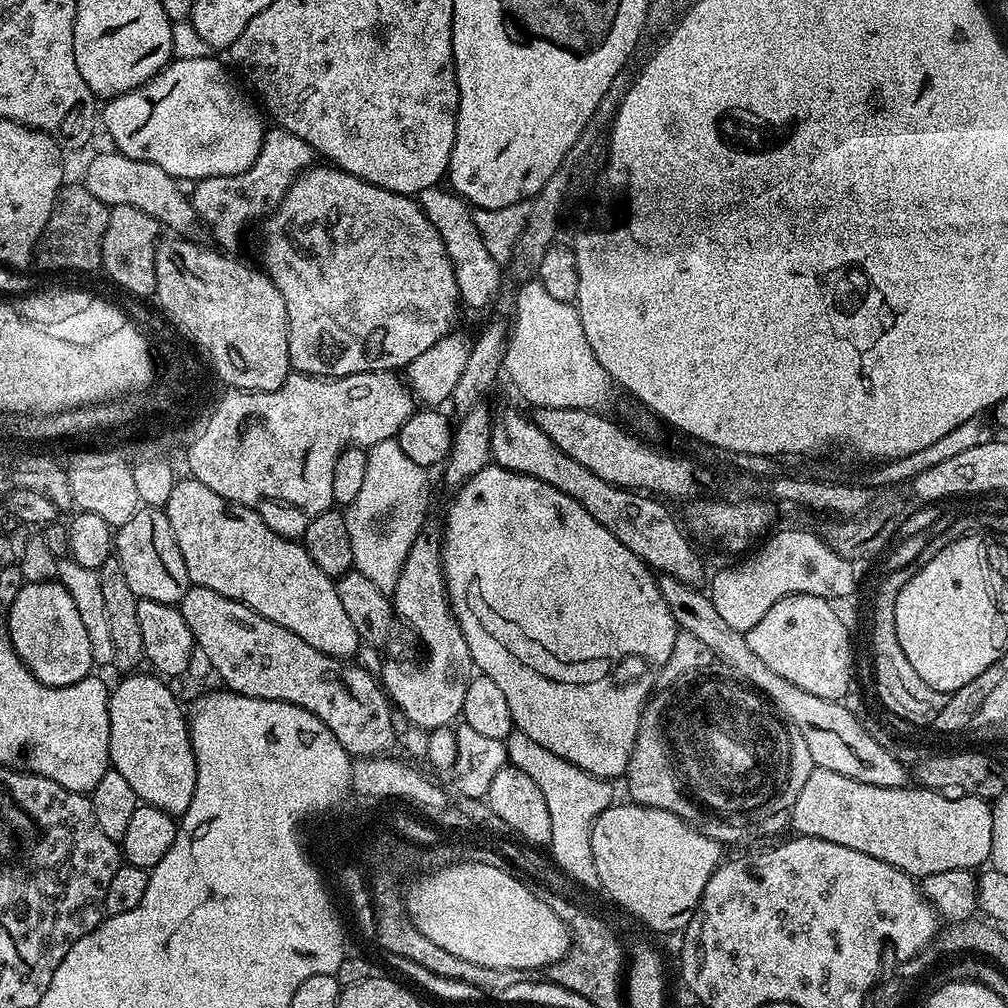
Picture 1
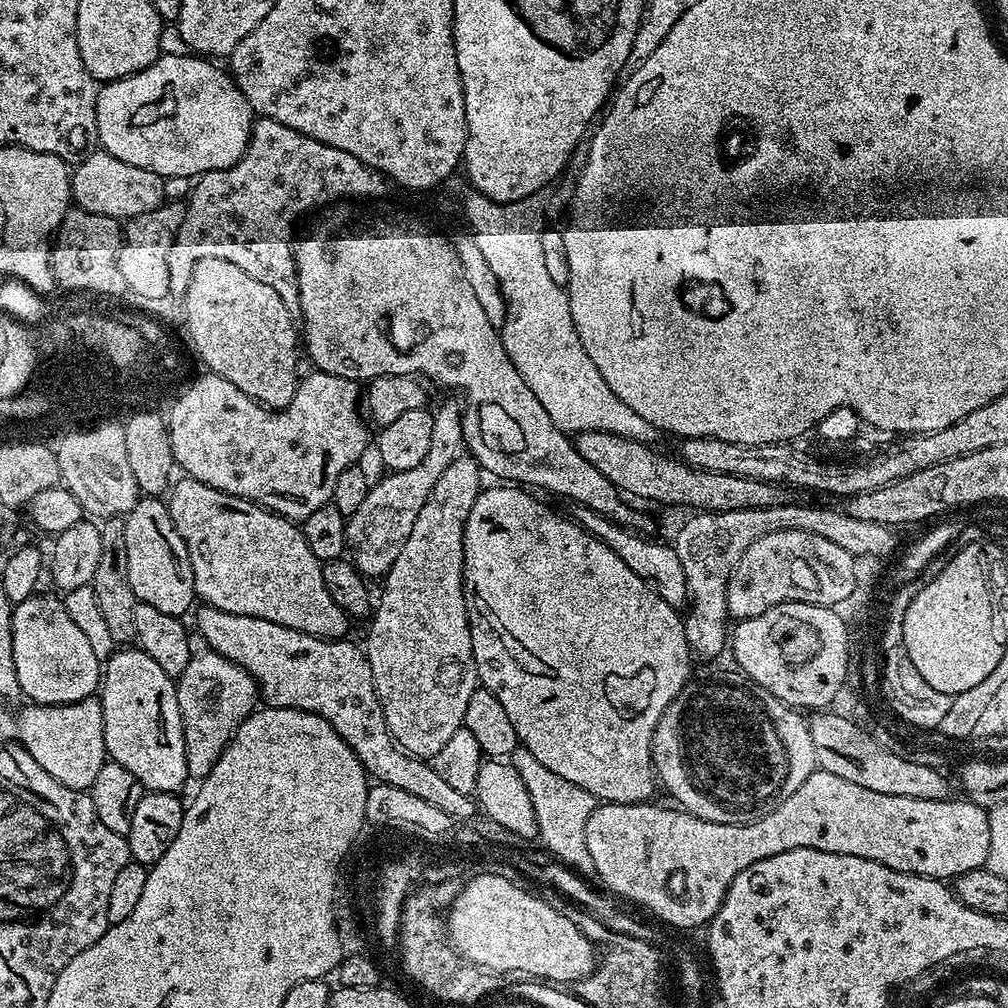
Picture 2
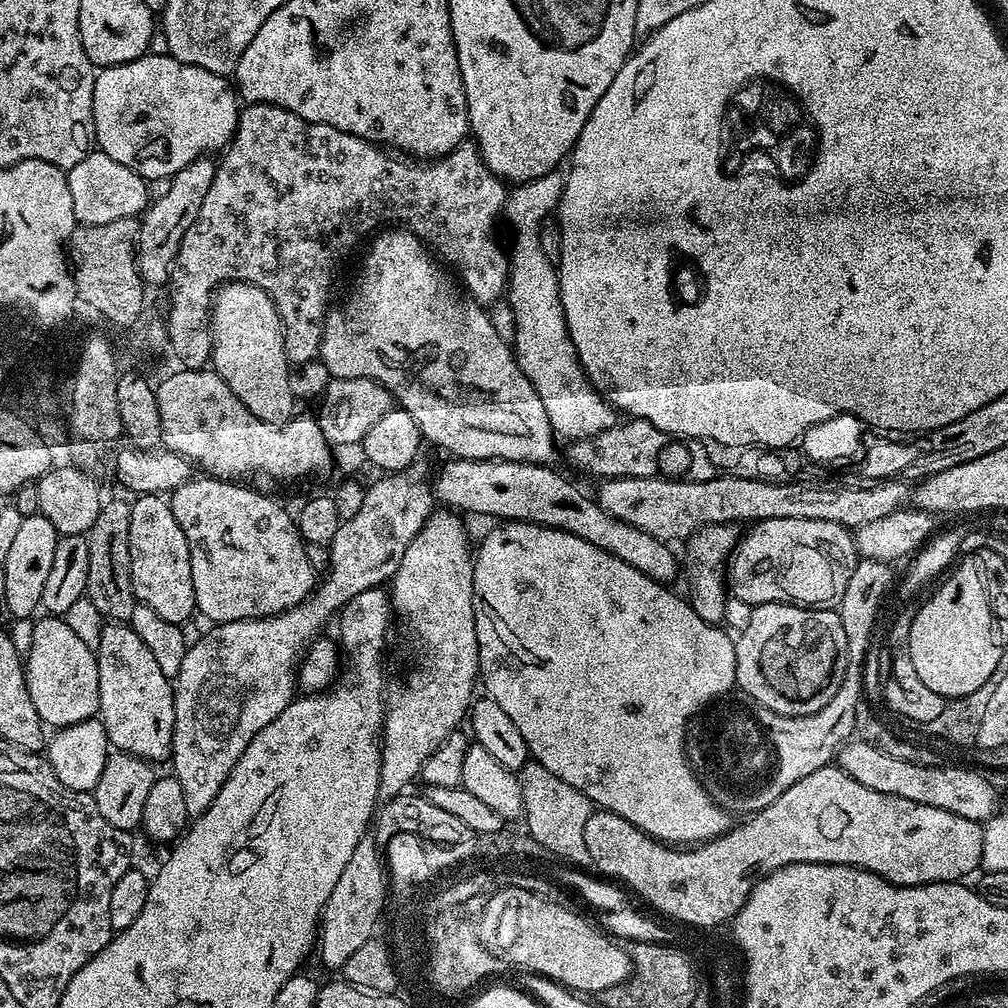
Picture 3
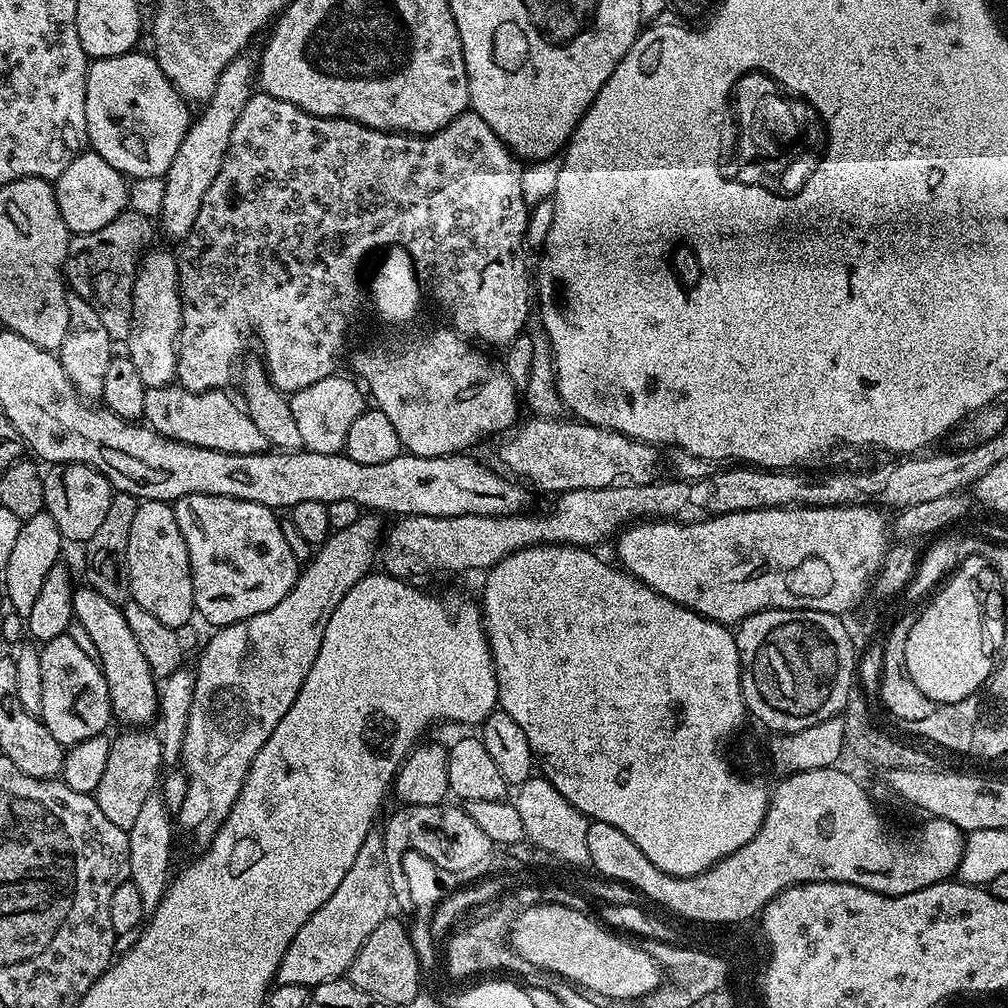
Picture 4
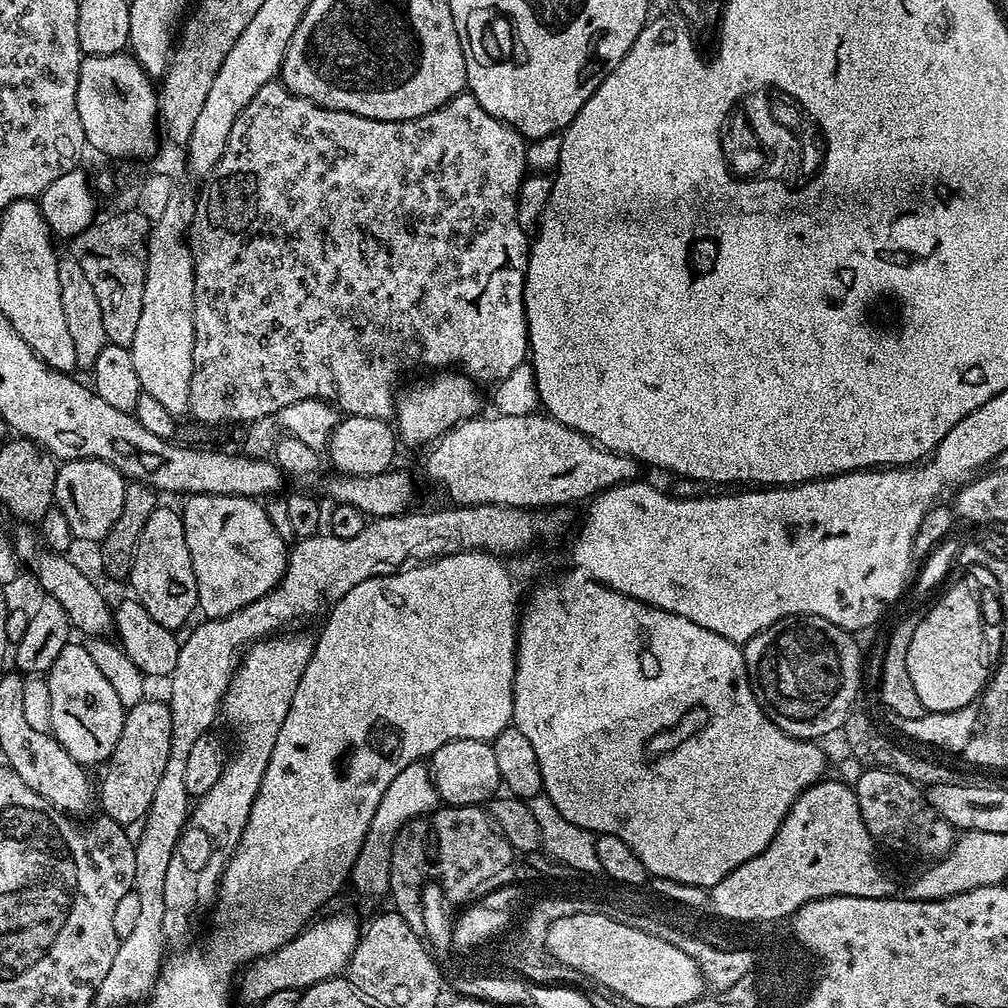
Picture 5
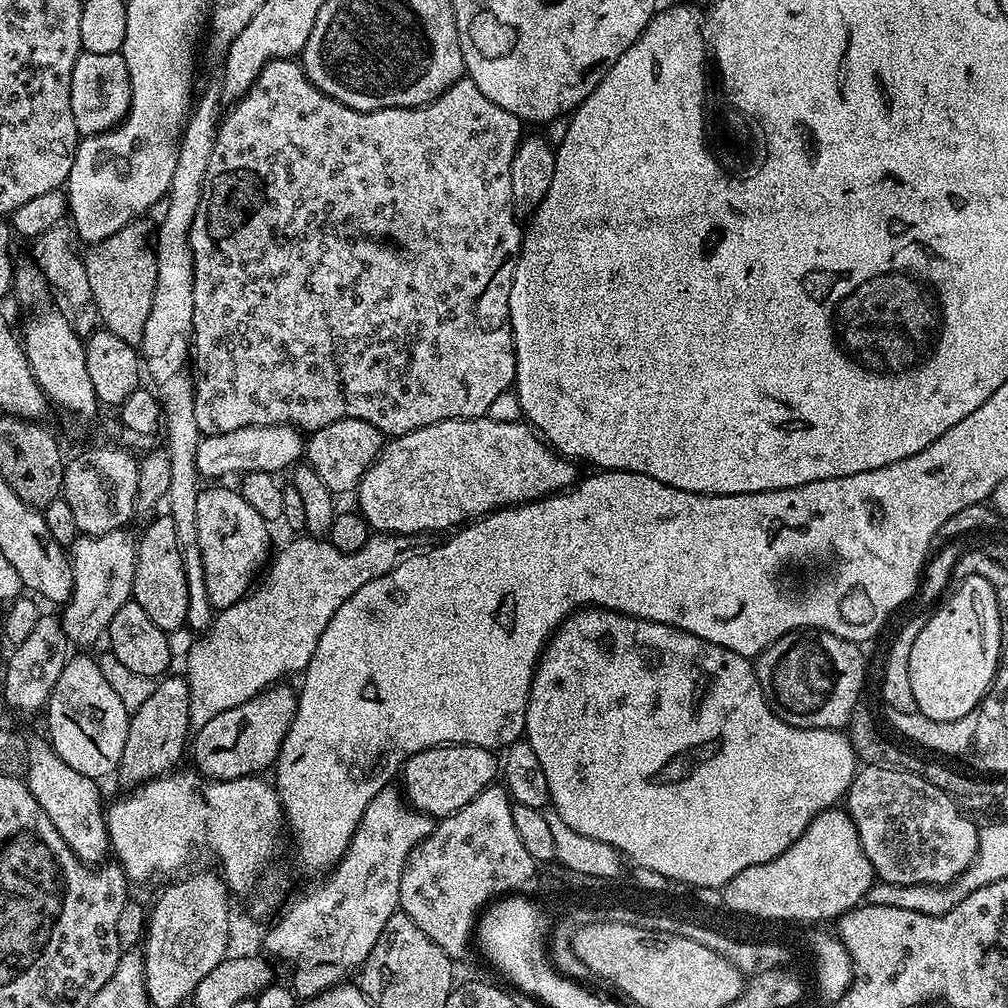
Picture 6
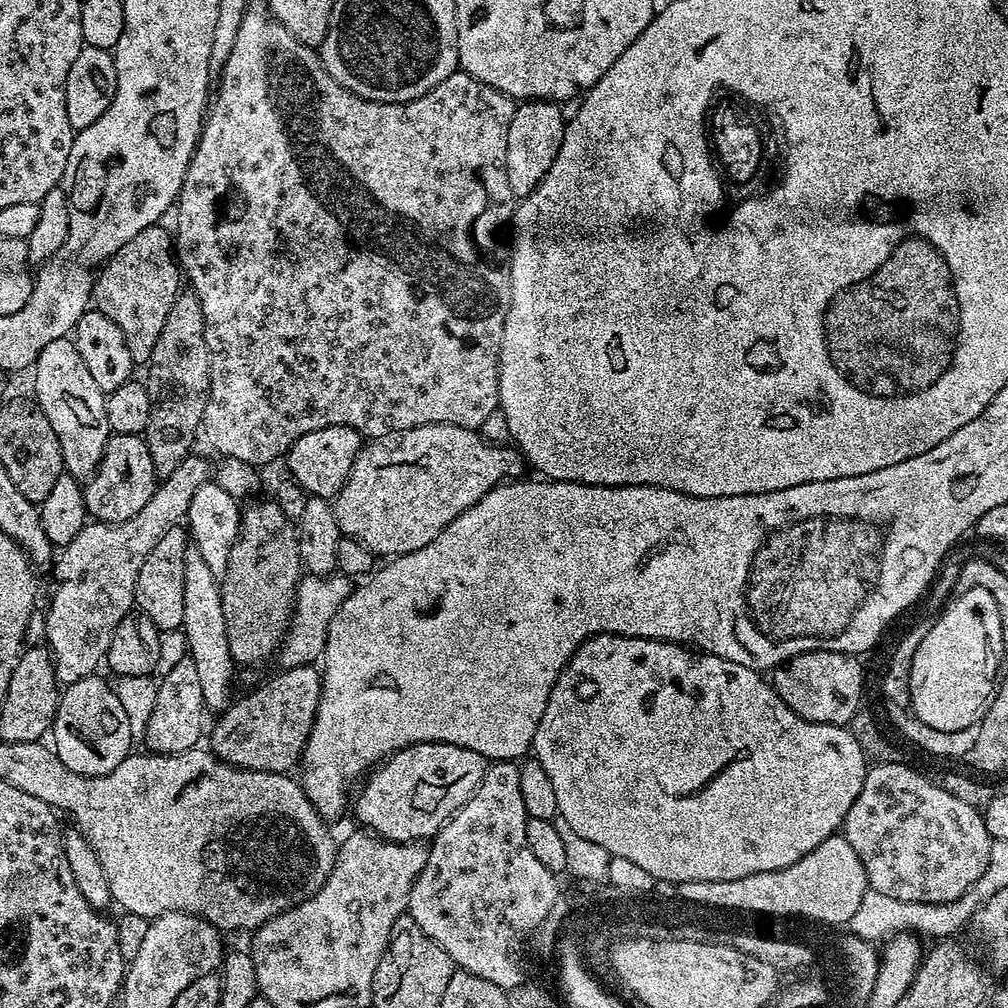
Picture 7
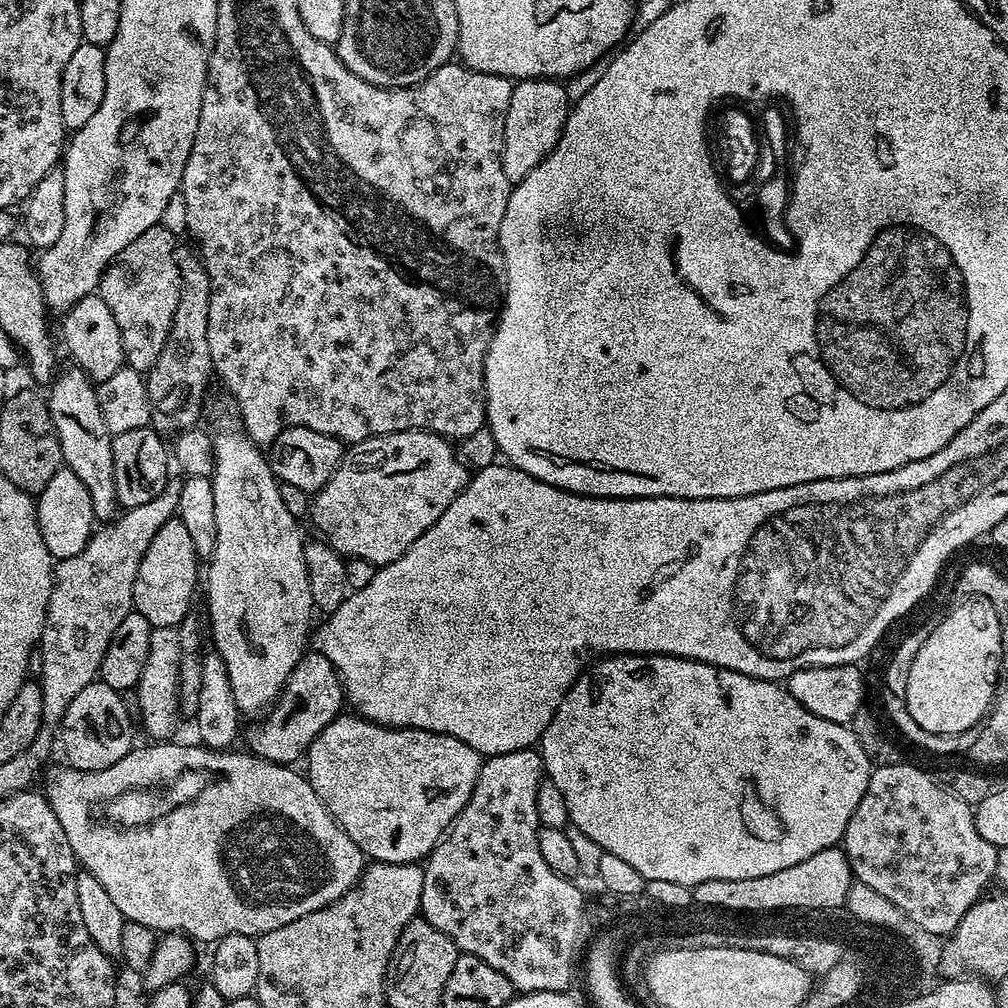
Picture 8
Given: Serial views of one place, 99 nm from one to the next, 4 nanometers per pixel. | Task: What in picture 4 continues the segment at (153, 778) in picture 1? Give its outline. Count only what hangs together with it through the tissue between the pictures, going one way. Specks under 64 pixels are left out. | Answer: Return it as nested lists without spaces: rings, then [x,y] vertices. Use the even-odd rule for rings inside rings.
[[[87,586],[77,587],[72,594],[72,614],[75,623],[85,628],[86,634],[94,641],[94,656],[104,671],[106,686],[112,703],[112,715],[124,726],[148,726],[157,719],[160,711],[160,694],[157,677],[153,676],[146,658],[138,647],[138,638],[134,638],[130,626],[126,623],[121,605],[102,598],[98,590]]]

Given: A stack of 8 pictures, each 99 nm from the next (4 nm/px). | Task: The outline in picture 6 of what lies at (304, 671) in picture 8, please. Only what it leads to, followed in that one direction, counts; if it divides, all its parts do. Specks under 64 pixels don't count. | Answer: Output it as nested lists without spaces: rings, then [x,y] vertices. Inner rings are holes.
[[[277,682],[264,689],[253,700],[242,702],[242,706],[234,706],[234,710],[222,710],[222,714],[210,718],[206,726],[195,729],[190,740],[190,760],[194,763],[195,771],[209,780],[237,780],[243,776],[264,774],[264,771],[275,765],[282,742],[290,730],[290,722],[296,717],[295,687],[291,688],[288,682]]]

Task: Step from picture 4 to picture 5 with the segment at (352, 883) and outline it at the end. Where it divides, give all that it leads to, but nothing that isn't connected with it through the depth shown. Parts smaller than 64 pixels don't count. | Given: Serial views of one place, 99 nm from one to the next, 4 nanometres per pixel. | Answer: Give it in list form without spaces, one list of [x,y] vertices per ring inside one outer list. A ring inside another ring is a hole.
[[[336,912],[325,920],[319,920],[309,923],[304,931],[276,952],[260,956],[247,965],[238,980],[238,996],[240,992],[246,1003],[260,1006],[277,990],[303,990],[323,980],[339,977],[347,969],[360,942],[362,924],[348,912]]]

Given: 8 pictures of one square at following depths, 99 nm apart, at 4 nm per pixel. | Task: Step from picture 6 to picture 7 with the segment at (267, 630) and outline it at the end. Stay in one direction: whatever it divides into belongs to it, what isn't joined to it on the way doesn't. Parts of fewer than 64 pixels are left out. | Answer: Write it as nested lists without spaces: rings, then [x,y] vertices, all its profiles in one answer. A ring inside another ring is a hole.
[[[304,574],[296,587],[296,603],[292,605],[292,619],[280,641],[278,657],[281,669],[297,668],[302,664],[315,665],[323,657],[330,622],[338,614],[338,606],[346,602],[352,592],[353,581],[339,574]]]

